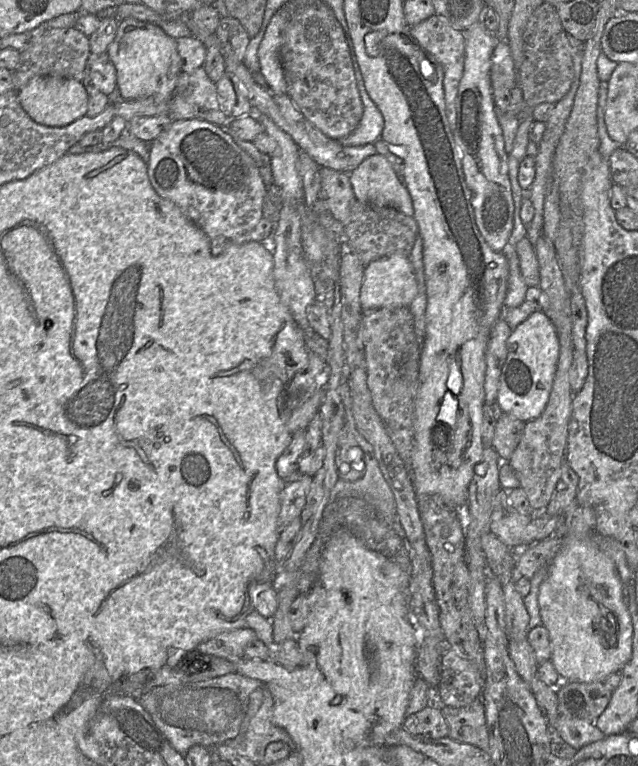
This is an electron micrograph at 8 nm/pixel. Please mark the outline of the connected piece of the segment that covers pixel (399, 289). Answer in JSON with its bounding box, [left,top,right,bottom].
[360,255,418,312]

